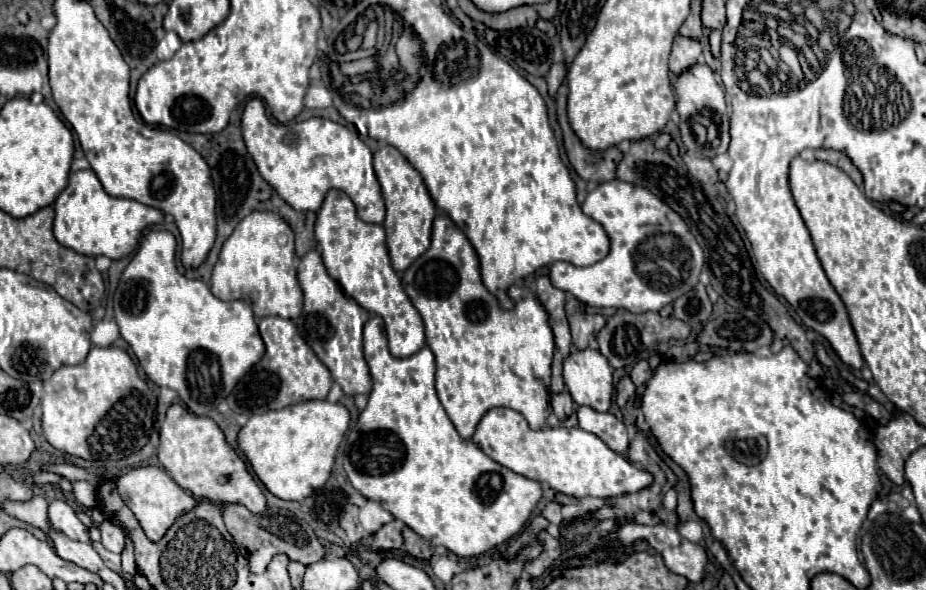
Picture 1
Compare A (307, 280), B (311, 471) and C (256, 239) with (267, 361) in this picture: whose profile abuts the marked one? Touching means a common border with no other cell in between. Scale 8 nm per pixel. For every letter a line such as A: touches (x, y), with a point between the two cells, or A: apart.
A: touches (314, 352)
B: touches (288, 405)
C: touches (276, 315)

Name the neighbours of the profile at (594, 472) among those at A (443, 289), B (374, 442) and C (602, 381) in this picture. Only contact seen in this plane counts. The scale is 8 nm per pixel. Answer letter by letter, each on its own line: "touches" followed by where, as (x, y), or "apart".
A: touches (510, 409)
B: touches (504, 465)
C: apart

